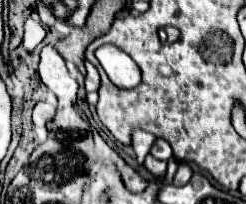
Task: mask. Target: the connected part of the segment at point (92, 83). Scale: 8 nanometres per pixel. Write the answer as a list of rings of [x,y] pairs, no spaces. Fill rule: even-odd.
[[[84,62],[84,66],[86,66],[86,78],[84,78],[84,86],[86,86],[86,90],[88,92],[94,92],[94,90],[98,90],[98,86],[100,86],[100,76],[98,76],[98,70],[94,68],[94,64],[92,62]]]

